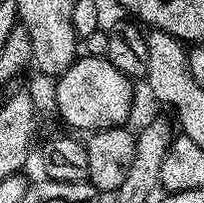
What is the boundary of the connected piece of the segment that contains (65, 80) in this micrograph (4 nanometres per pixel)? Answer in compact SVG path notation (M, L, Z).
M84 54L76 58L75 63L69 65L69 69L65 69L54 83L55 107L59 110L60 117L69 126L83 131L79 133L122 127L128 122L126 119L130 117L131 106L135 103L132 80L106 57Z

